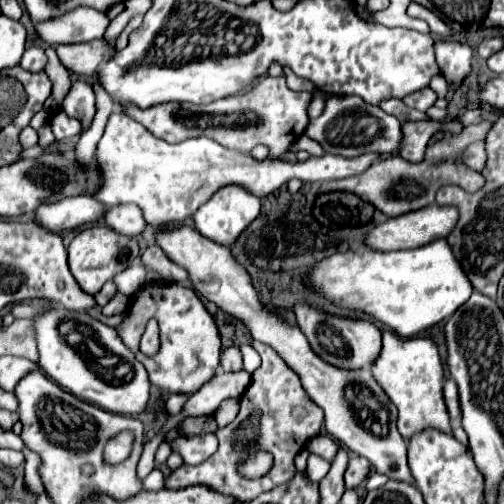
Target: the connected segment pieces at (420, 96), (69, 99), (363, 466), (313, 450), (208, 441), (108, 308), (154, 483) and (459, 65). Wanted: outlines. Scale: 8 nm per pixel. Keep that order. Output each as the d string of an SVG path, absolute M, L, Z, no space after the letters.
M424 88L424 90L418 90L418 92L412 92L404 98L404 104L410 106L410 108L416 108L416 110L422 110L426 112L430 106L434 106L436 102L436 92L432 88Z
M76 80L68 92L68 96L62 102L62 110L68 116L74 116L82 122L82 134L90 128L94 114L96 114L96 100L94 90L90 84Z
M356 456L356 458L350 458L348 462L348 468L346 468L346 474L344 474L344 480L346 480L346 488L356 488L370 472L370 464L368 460L364 460L362 456Z
M316 436L316 438L312 438L312 440L306 444L306 448L308 448L310 454L318 454L318 456L322 456L322 458L328 460L328 462L332 462L334 456L338 454L338 452L336 452L336 450L338 450L338 444L336 444L330 436Z
M204 434L204 436L178 436L176 440L170 442L172 450L178 452L184 460L184 464L200 464L204 460L208 460L216 448L218 448L218 440L214 434Z
M116 294L112 296L112 300L102 308L102 314L104 316L112 316L112 314L122 314L130 304L130 298L124 296L124 294Z
M156 468L142 480L142 484L144 484L144 490L160 490L164 486L164 474Z
M438 40L434 44L440 70L450 82L462 82L472 72L473 51L456 40Z

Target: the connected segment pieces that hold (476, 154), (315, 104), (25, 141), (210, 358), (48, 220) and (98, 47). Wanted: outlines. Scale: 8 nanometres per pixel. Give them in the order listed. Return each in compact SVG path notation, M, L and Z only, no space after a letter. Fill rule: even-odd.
M476 142L468 148L468 152L464 152L464 164L472 166L476 172L480 172L486 164L486 146L484 142Z
M314 94L310 104L308 104L308 116L310 116L310 120L318 118L322 114L322 110L324 110L324 98L320 94Z
M32 126L24 128L24 130L20 132L20 142L22 142L24 148L32 148L32 146L36 146L36 144L38 144L38 132L36 132Z
M146 282L134 296L128 314L122 324L116 326L118 336L136 356L136 360L146 368L150 382L166 392L196 392L204 382L208 382L220 366L220 332L212 314L204 308L202 300L192 288L166 282ZM150 318L158 320L160 328L160 352L152 358L138 350L140 336Z
M76 196L76 198L64 198L56 204L42 204L36 210L36 220L50 232L60 232L102 222L106 212L108 208L96 198Z
M104 40L80 42L80 44L56 44L56 52L64 68L76 76L92 76L92 72L114 56L114 48Z

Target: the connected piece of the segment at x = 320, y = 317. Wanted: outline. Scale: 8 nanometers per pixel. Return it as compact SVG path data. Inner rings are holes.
M298 302L294 306L294 312L298 326L308 338L312 350L328 364L336 364L338 368L364 368L370 366L372 360L376 360L380 352L380 330L372 322L364 318L342 318L326 314L304 302Z

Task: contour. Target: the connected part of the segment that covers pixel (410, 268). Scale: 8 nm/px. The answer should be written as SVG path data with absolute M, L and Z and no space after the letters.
M434 240L426 246L414 250L398 250L398 252L378 252L372 248L360 248L356 252L334 254L322 262L318 262L310 270L310 284L330 300L338 300L340 306L362 310L368 316L374 316L384 326L388 326L398 336L410 338L418 332L438 324L440 320L450 318L456 308L460 308L470 294L474 292L462 264L454 258L454 252L446 240Z

